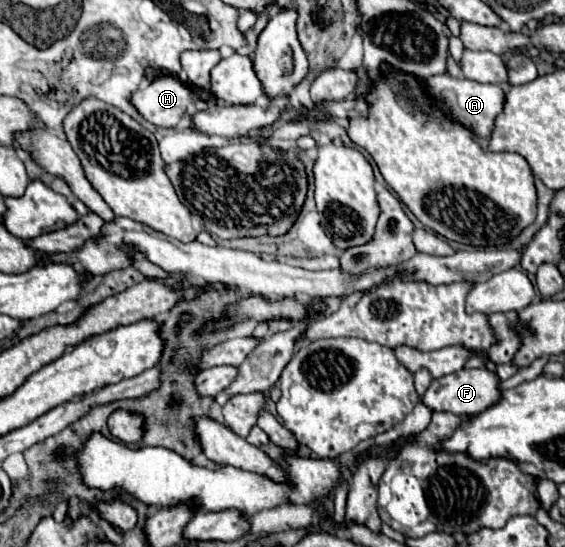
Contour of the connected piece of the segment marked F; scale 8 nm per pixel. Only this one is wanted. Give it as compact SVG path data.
M462 369L458 373L434 379L430 389L422 397L422 401L432 411L450 411L454 415L478 415L478 413L486 411L486 407L492 407L494 403L498 403L498 399L502 399L500 383L502 383L502 379L494 371Z

